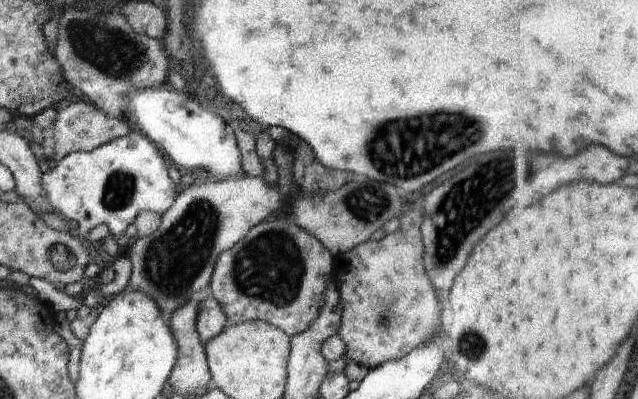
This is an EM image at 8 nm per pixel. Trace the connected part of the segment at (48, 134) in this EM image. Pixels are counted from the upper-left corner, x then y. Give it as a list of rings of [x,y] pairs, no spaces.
[[[74,98],[57,108],[53,124],[52,129],[43,130],[44,139],[41,146],[46,160],[60,161],[64,156],[77,151],[95,150],[97,147],[111,142],[114,138],[129,135],[134,130],[130,124],[103,114],[92,103]]]

